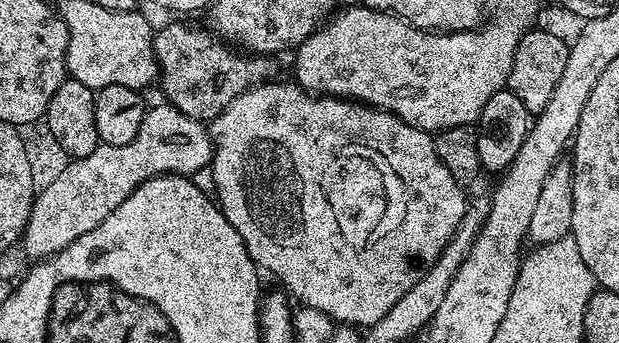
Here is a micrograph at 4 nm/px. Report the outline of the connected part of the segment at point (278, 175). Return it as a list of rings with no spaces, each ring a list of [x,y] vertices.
[[[271,79],[241,93],[218,116],[209,122],[210,140],[214,143],[214,159],[208,166],[208,173],[214,176],[216,204],[222,213],[236,227],[240,239],[244,239],[244,247],[254,260],[259,270],[271,273],[279,281],[281,288],[295,302],[316,307],[316,311],[324,311],[335,323],[346,327],[369,327],[384,319],[404,294],[436,263],[440,251],[452,239],[452,235],[460,227],[460,219],[464,219],[464,211],[468,204],[463,186],[440,163],[440,155],[436,155],[434,137],[424,129],[417,129],[400,120],[395,113],[387,109],[379,109],[373,105],[363,105],[360,101],[351,101],[345,97],[315,95],[306,92],[293,80]]]

